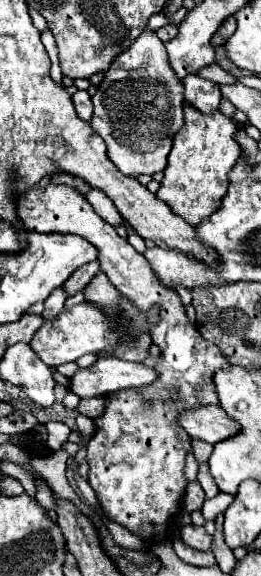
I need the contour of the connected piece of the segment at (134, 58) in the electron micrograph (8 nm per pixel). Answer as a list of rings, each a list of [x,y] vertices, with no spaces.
[[[155,30],[143,34],[115,58],[93,96],[91,128],[107,144],[107,156],[127,176],[163,172],[173,136],[183,126],[183,82],[173,74]]]

